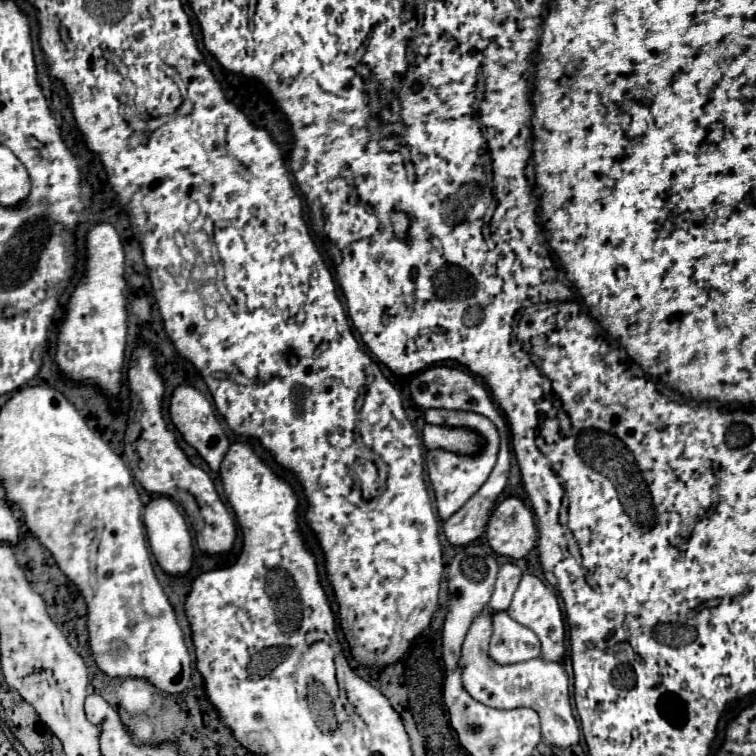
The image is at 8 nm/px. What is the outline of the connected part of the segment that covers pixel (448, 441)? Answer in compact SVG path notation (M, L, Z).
M425 425L423 443L427 449L443 447L445 451L455 451L457 455L475 455L483 447L483 439L467 427L443 427L443 425Z

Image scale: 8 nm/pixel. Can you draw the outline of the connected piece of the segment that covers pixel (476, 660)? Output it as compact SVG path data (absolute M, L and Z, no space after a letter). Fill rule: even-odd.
M487 605L471 623L469 631L467 631L467 639L463 643L463 655L461 655L461 665L465 667L463 671L463 685L465 689L471 693L473 699L481 701L487 707L495 707L495 709L515 709L515 707L533 707L539 715L541 715L541 735L543 741L549 745L557 745L557 747L571 747L577 745L580 741L581 730L572 714L569 678L559 661L545 661L541 657L529 659L525 663L519 665L497 665L495 661L491 661L487 657L487 647L489 647L489 631L493 631L493 615L489 611L491 605Z

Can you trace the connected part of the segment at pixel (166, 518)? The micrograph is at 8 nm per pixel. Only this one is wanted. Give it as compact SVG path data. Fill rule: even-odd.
M151 499L151 503L145 507L143 523L147 529L149 547L159 563L159 567L171 575L171 577L185 577L193 567L193 537L189 531L189 525L177 505L171 499Z

